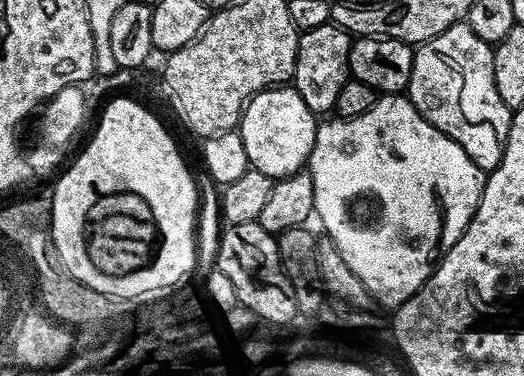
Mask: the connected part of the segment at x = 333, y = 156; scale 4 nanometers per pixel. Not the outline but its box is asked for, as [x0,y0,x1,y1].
[308,94,484,308]

